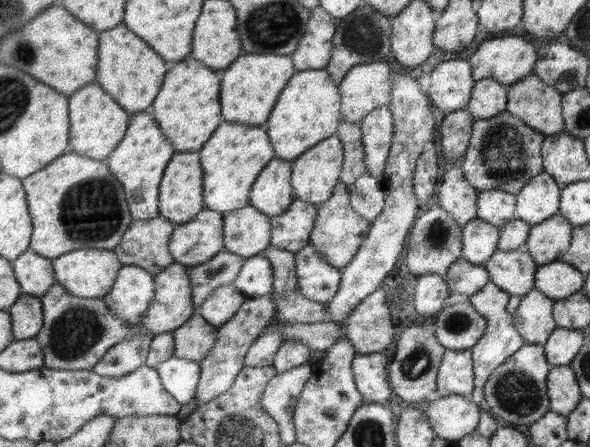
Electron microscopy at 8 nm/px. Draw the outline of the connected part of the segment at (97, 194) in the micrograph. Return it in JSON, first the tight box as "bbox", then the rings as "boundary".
{"bbox":[24,150,135,260],"boundary":[[[70,150],[44,170],[24,179],[34,224],[31,250],[54,260],[85,247],[114,251],[120,245],[135,219],[123,184],[111,173],[108,162],[103,161]]]}

